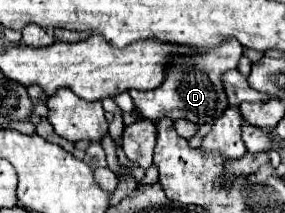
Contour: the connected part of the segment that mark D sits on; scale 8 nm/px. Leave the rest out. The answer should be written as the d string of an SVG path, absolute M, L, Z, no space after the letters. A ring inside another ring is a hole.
M225 40L221 46L209 48L209 52L203 52L195 58L187 58L187 56L177 58L171 66L167 66L167 76L159 88L149 92L139 92L139 90L129 92L137 112L141 114L141 118L147 118L153 122L157 122L163 116L169 116L173 120L183 118L195 124L207 124L217 120L223 114L223 110L227 110L229 106L223 84L221 84L221 74L237 68L241 54L243 54L243 48L237 40Z

